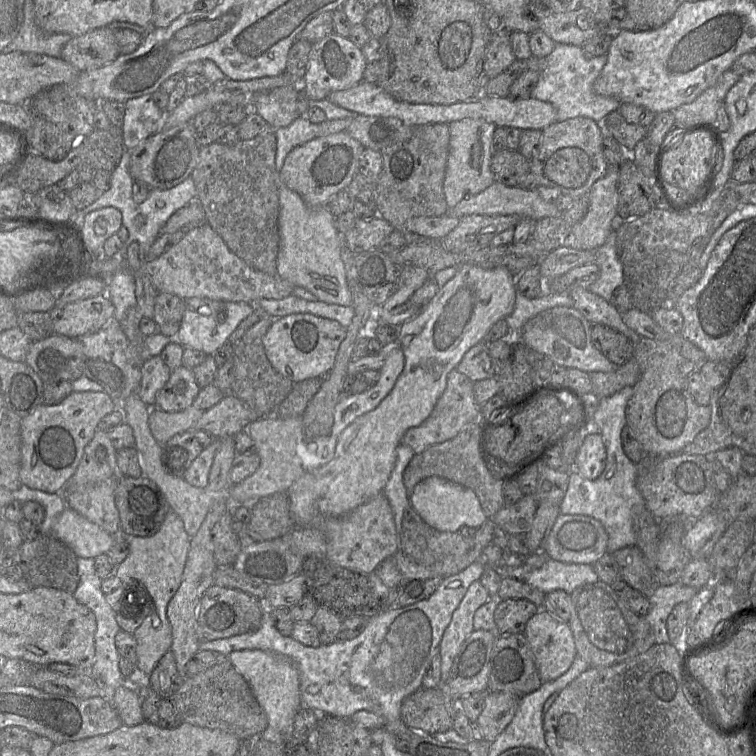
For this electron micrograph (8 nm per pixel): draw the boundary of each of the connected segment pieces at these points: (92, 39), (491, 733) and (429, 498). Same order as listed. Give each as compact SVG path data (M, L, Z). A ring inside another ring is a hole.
M102 27L72 37L63 47L60 58L79 72L103 67L120 55L114 30Z
M486 692L484 707L476 723L483 740L492 743L511 723L519 706L520 697L507 692Z
M436 476L425 478L414 487L410 506L427 525L441 532L458 532L463 527L478 529L488 519L472 490Z

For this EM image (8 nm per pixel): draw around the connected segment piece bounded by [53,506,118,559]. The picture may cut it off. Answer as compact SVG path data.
M67 506L54 525L53 536L68 545L78 557L95 559L108 554L118 535L109 534Z

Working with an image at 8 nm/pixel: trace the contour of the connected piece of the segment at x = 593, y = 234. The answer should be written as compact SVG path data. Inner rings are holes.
M609 166L606 173L587 194L589 207L586 215L570 228L568 243L579 250L596 250L612 231L611 222L617 212L617 183L619 167Z

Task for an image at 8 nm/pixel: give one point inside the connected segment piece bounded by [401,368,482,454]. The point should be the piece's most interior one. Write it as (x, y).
(457, 407)

